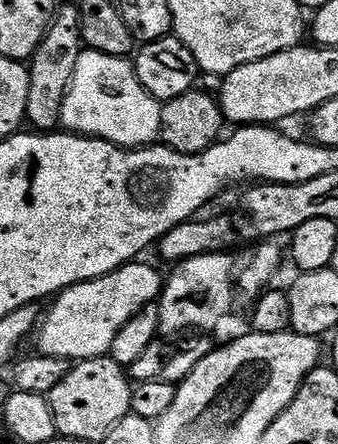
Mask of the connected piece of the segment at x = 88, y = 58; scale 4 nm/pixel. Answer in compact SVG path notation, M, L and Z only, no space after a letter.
M86 48L80 58L76 58L76 70L72 70L70 84L66 87L64 102L60 106L60 124L65 131L76 132L79 136L98 136L122 148L141 148L158 140L161 109L160 101L140 86L134 65L127 57L100 54Z

